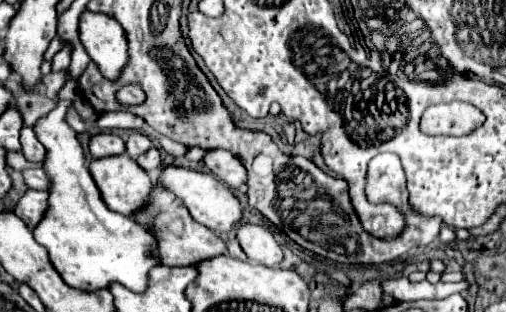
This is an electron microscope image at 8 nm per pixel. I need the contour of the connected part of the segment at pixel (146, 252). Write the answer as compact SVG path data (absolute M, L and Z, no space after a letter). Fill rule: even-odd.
M62 101L46 117L40 117L34 127L38 141L46 147L44 171L50 181L48 209L34 229L34 239L46 247L50 263L70 287L94 291L118 281L130 291L142 293L148 271L158 265L158 257L154 255L156 241L142 225L110 211L102 201L88 167L84 167L84 153L76 131L64 121L70 107L70 101Z

